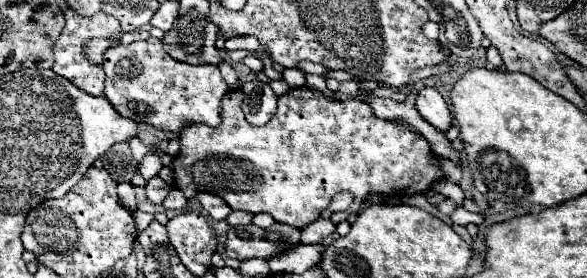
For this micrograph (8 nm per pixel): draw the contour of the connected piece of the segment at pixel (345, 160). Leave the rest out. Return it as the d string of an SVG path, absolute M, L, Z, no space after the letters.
M308 87L290 89L286 95L278 97L278 111L268 125L256 127L250 125L242 113L242 99L244 93L240 93L240 89L228 91L222 97L220 127L188 125L188 129L180 133L180 151L172 161L172 175L174 187L180 189L188 199L206 191L220 195L232 209L248 211L252 215L270 213L278 223L302 229L316 221L320 211L324 211L332 197L340 191L352 193L356 215L362 199L370 193L380 193L386 197L424 193L430 189L432 181L442 177L440 169L428 155L430 145L422 135L410 131L406 125L378 119L364 101L332 101L320 91Z

